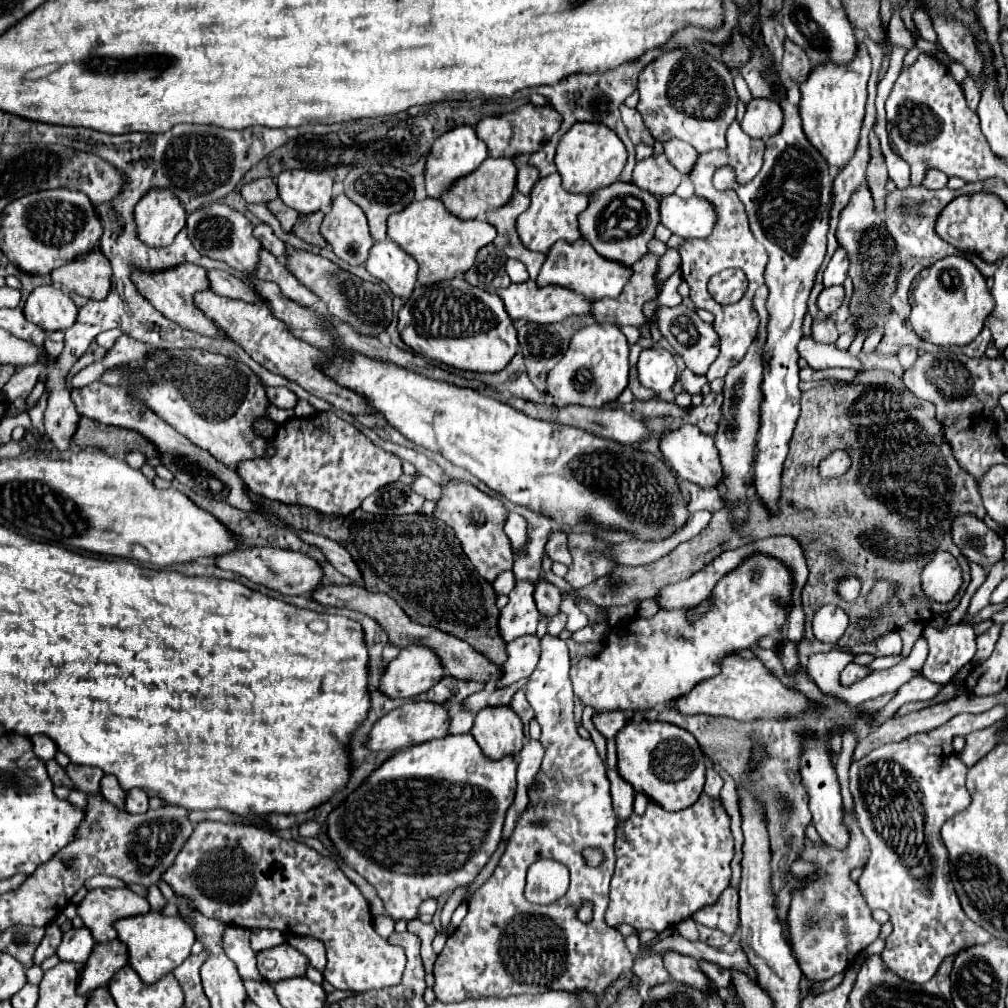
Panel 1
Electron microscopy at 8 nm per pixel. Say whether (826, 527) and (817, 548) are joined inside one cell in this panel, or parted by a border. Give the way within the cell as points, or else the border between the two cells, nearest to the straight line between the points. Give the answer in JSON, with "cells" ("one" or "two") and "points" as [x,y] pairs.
{"cells":"one","points":[[823,538]]}

